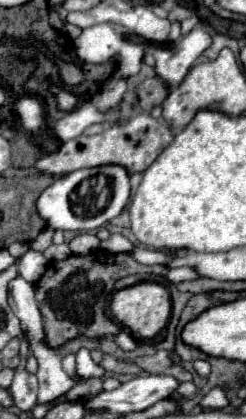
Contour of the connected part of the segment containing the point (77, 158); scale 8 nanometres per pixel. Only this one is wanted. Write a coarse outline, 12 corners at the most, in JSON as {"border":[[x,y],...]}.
{"border":[[138,113],[80,135],[34,167],[64,175],[118,163],[144,171],[170,145],[164,121]]}

